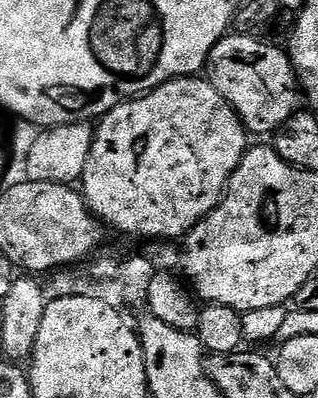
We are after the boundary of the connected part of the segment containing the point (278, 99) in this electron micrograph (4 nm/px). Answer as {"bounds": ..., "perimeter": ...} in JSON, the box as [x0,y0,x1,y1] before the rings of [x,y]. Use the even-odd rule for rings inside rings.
{"bounds":[204,33,299,137],"perimeter":[[[230,33],[217,42],[215,49],[211,49],[209,59],[205,63],[204,74],[209,84],[228,101],[231,109],[241,119],[246,132],[253,137],[256,135],[272,136],[299,110],[299,104],[297,104],[299,84],[293,63],[290,62],[288,54],[282,48],[280,51],[277,47],[280,46],[270,45],[264,39],[253,39],[250,35]]]}

